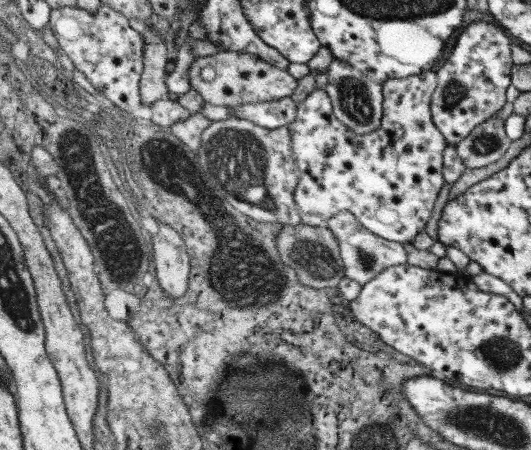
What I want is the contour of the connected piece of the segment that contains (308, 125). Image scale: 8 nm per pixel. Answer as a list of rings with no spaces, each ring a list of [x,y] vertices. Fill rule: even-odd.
[[[427,70],[420,74],[413,74],[406,78],[389,78],[383,83],[383,117],[381,125],[370,134],[356,134],[347,126],[344,126],[332,113],[330,97],[325,90],[313,90],[302,102],[297,103],[296,118],[294,122],[288,124],[291,132],[292,150],[299,168],[299,181],[297,189],[294,191],[294,200],[297,202],[300,211],[300,222],[309,226],[324,226],[327,221],[340,211],[348,211],[354,214],[358,222],[362,223],[366,230],[381,236],[382,238],[399,242],[410,243],[410,241],[426,227],[426,223],[431,218],[434,202],[438,198],[438,192],[445,183],[443,177],[443,154],[447,147],[444,135],[438,130],[431,117],[431,96],[437,87],[437,73]]]

